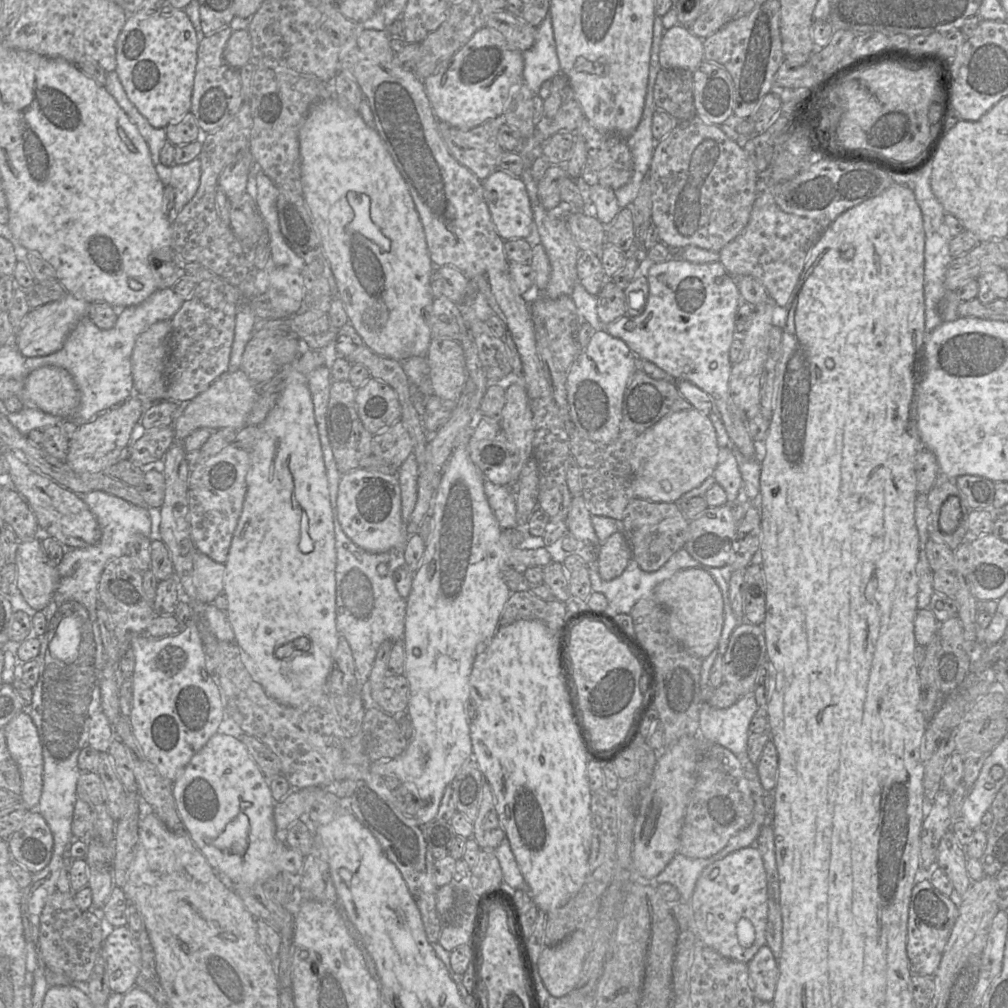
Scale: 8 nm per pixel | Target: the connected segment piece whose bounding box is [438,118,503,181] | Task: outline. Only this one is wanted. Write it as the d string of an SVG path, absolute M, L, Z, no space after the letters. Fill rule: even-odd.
M494 118L474 128L461 130L438 121L438 129L452 156L483 181L498 168L503 149L497 134L502 122L502 118Z

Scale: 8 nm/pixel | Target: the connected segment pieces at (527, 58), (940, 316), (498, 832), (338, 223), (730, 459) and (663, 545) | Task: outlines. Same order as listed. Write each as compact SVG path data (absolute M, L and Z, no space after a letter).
M550 13L536 27L534 45L522 52L524 68L523 80L534 95L538 95L541 85L561 72Z
M921 177L914 184L915 199L921 209L923 228L925 232L924 245L924 304L925 304L925 331L926 335L946 322L959 318L958 306L961 302L955 291L944 287L945 273L952 259L950 254L950 241L952 236L945 223L945 210L937 200L930 186L930 178Z
M483 777L482 799L476 820L473 822L472 838L480 849L495 851L506 834L495 809L495 798L490 784Z
M332 97L312 106L299 130L299 146L302 159L303 196L310 211L314 228L321 240L324 254L329 261L338 286L338 297L343 301L349 323L355 328L363 342L375 353L404 361L409 357L426 356L431 342L429 315L434 297L430 278L435 270L427 248L425 232L408 187L387 151L383 140L375 128L369 127L356 111L348 111Z
M721 447L718 452L718 463L713 477L725 491L727 503L734 503L738 496L743 493L744 485L737 461L731 448Z
M633 498L624 511L624 536L635 560L644 572L658 571L670 557L684 548L689 521L676 503L654 503Z

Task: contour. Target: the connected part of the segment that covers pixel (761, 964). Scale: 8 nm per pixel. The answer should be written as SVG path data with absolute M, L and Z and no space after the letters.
M762 946L747 963L750 989L755 1000L771 1003L776 990L778 966L771 950Z

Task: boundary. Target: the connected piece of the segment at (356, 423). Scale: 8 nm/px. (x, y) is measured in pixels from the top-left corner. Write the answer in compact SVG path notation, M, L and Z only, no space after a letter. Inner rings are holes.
M333 380L326 412L328 439L341 475L360 468L360 462L372 454L373 434L363 425L356 409L356 390L350 381Z

